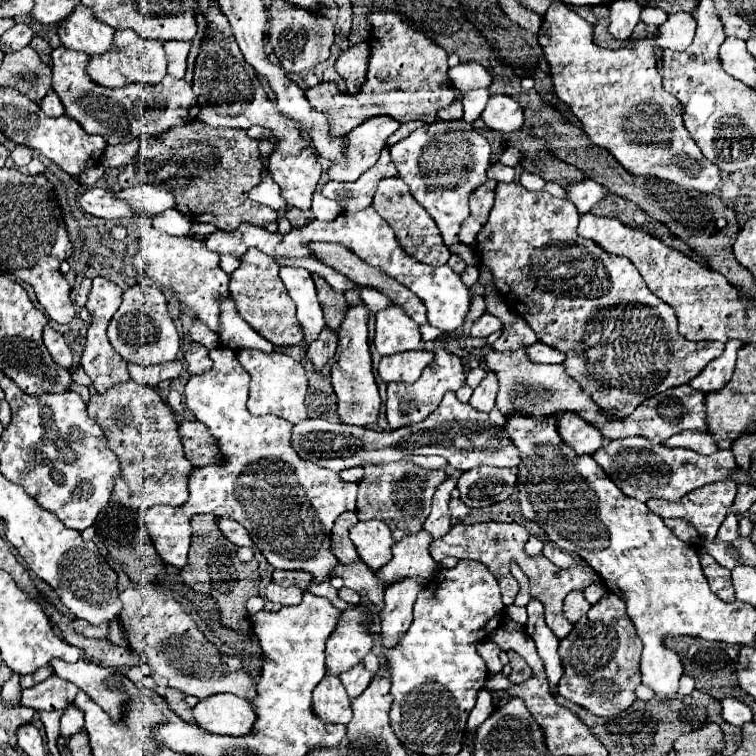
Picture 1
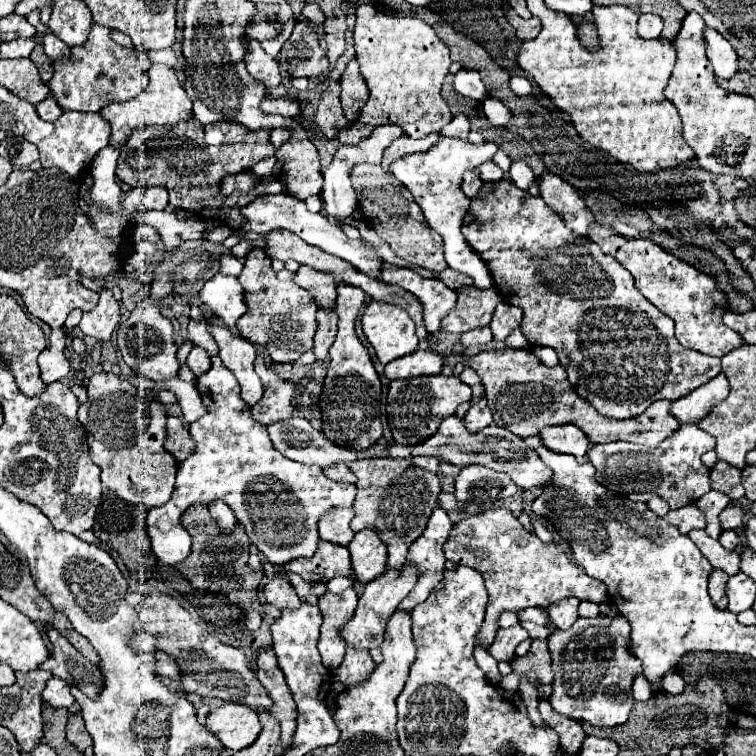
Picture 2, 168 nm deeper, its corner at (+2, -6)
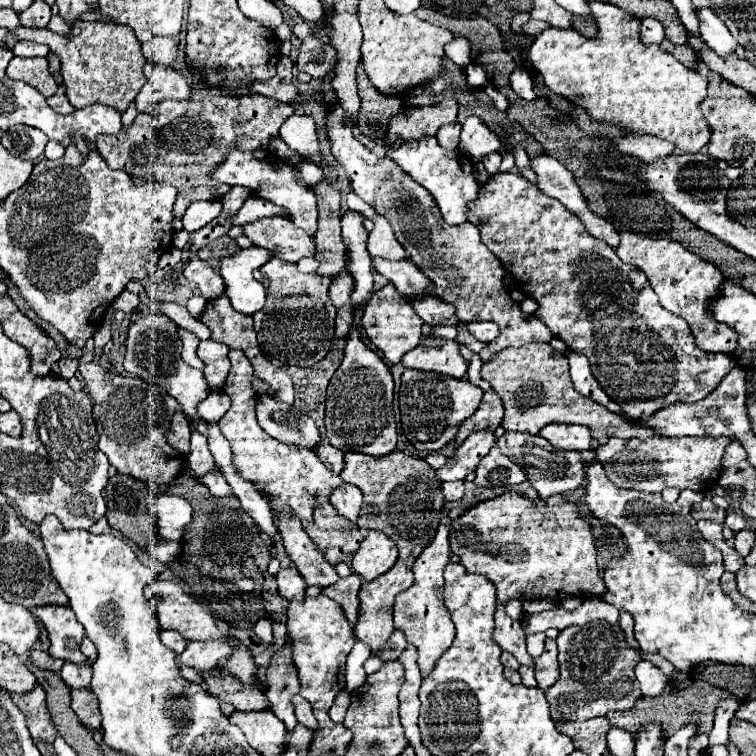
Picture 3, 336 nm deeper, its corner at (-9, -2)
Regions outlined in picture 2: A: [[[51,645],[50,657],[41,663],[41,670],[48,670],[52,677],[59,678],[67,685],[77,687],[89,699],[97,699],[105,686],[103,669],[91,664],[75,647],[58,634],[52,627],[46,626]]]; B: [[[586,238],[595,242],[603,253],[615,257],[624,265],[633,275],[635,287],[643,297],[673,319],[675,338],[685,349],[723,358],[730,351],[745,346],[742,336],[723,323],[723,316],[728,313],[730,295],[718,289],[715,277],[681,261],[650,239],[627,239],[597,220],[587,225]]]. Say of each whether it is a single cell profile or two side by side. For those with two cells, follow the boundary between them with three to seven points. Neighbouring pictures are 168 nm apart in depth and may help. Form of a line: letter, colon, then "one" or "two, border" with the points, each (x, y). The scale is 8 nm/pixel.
A: one
B: one

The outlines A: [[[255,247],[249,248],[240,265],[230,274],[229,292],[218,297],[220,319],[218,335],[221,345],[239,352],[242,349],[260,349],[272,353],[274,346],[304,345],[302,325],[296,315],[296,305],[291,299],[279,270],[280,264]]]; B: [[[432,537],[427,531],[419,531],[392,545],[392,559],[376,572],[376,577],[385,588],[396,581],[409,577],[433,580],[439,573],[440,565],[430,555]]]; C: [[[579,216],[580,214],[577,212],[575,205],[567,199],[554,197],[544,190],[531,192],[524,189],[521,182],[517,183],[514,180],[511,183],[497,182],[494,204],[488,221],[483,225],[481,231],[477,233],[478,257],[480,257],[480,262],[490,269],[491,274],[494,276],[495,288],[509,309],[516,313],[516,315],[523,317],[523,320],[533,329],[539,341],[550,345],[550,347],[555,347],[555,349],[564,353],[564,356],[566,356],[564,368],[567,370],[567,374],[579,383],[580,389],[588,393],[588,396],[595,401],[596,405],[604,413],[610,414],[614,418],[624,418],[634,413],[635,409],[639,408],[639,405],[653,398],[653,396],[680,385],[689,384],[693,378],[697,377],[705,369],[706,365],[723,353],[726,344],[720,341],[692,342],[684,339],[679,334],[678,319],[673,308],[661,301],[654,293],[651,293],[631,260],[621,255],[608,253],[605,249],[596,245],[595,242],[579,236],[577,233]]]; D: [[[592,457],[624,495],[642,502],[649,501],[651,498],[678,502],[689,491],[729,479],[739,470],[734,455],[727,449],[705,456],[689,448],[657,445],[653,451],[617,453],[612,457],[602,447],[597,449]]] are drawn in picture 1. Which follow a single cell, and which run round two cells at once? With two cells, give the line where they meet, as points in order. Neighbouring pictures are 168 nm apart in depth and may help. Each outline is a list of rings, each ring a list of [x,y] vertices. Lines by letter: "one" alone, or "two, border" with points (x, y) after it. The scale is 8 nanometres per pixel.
A: two, border (229, 293), (235, 303), (238, 314), (273, 346)
B: one
C: one
D: one

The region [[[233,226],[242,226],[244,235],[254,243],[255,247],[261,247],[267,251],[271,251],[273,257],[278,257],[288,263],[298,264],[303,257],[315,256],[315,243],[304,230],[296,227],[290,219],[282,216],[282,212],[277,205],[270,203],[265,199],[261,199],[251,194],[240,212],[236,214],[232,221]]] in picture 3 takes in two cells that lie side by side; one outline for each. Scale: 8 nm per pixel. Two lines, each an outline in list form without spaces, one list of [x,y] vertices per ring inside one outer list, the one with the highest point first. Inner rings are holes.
[[[251,194],[240,212],[236,214],[232,221],[233,226],[244,226],[244,224],[251,223],[252,220],[260,219],[262,217],[281,216],[282,212],[277,208],[277,205],[270,203],[265,199],[261,199],[256,195]]]
[[[281,216],[262,217],[242,226],[244,235],[288,263],[298,264],[303,257],[315,256],[315,243],[304,230]]]

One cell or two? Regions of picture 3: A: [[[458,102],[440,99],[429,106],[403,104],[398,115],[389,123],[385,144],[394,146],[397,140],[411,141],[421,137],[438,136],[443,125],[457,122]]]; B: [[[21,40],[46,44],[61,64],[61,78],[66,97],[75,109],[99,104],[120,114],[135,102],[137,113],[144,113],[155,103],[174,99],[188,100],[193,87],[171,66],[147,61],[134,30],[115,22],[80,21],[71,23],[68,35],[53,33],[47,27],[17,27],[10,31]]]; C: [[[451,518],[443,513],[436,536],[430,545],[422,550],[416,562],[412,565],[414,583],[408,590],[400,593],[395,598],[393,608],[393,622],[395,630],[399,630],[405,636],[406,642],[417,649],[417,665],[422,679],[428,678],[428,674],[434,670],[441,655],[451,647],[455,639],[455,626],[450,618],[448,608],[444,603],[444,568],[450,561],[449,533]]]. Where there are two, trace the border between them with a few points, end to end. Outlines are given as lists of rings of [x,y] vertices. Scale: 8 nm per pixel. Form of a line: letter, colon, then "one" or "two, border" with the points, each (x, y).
A: one
B: two, border (147, 61), (143, 66), (146, 79), (135, 96), (135, 101)
C: one

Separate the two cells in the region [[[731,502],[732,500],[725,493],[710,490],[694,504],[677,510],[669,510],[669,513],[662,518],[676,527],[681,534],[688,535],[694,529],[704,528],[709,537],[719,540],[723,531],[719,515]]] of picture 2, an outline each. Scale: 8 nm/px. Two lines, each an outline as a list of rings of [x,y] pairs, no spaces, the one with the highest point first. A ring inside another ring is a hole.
[[[710,490],[695,501],[694,504],[705,516],[705,532],[712,539],[719,540],[719,536],[723,531],[720,525],[719,515],[731,502],[730,497],[717,490]]]
[[[695,504],[681,507],[681,509],[677,510],[669,510],[669,513],[662,518],[673,527],[676,527],[681,534],[685,535],[688,535],[694,529],[706,527],[705,516]]]

